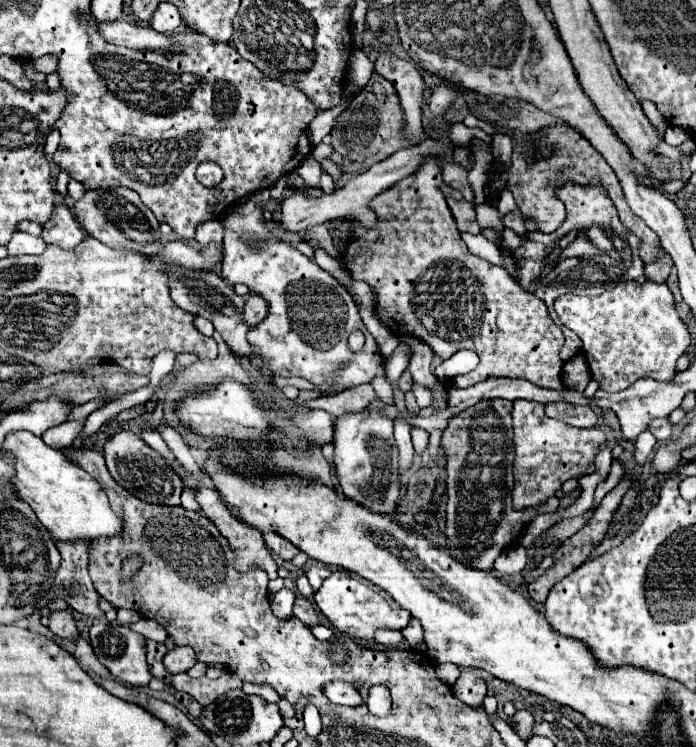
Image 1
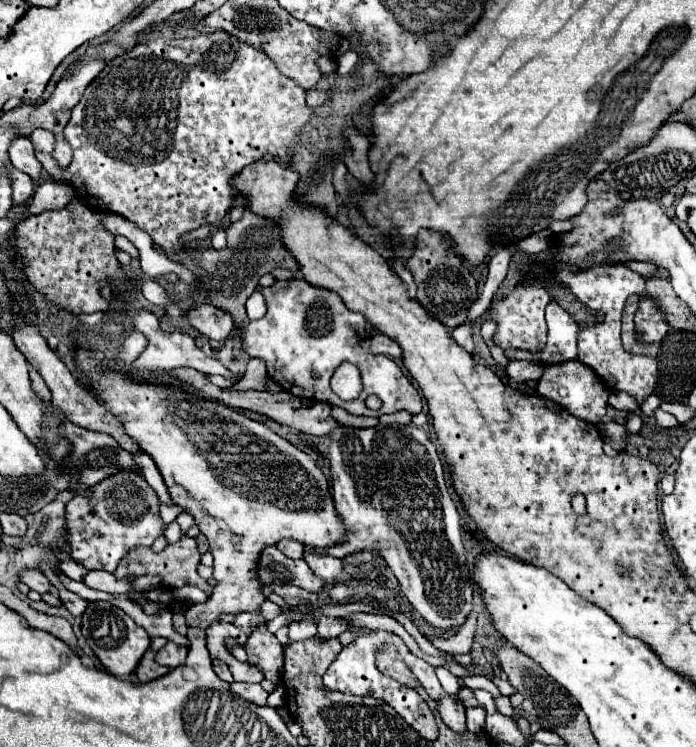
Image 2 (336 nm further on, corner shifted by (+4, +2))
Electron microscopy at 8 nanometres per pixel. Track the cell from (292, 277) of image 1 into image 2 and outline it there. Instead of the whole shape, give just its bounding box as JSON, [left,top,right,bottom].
[243,279,423,417]

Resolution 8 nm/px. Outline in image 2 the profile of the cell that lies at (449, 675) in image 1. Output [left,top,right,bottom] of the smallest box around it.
[435,695,465,731]

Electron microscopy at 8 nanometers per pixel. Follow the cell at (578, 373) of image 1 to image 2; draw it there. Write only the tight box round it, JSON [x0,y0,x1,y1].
[537,359,609,423]

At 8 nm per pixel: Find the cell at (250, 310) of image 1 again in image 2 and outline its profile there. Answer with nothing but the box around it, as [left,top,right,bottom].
[189,305,233,341]

